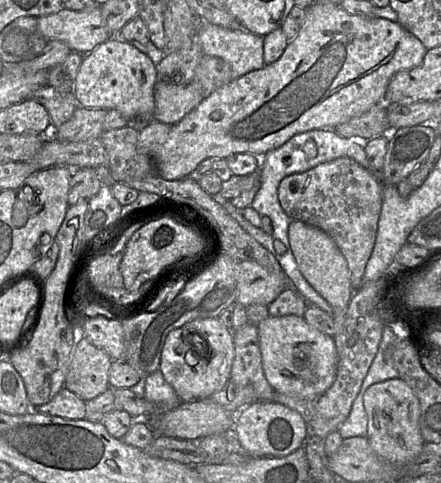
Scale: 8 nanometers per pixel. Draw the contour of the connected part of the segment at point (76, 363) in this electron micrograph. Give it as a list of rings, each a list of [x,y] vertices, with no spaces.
[[[86,337],[78,342],[64,387],[84,401],[91,400],[109,389],[109,370],[113,360]]]

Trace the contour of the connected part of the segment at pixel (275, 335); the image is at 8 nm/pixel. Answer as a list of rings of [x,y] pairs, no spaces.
[[[268,316],[257,325],[263,373],[275,392],[317,400],[333,384],[338,355],[333,337],[310,326],[303,317]]]

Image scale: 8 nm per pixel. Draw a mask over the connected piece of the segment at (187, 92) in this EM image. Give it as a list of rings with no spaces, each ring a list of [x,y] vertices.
[[[157,81],[154,87],[155,109],[153,120],[170,126],[181,121],[203,99],[199,83],[175,84]]]

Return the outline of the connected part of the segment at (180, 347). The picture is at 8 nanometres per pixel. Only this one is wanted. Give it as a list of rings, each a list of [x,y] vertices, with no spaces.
[[[198,318],[169,332],[159,369],[182,402],[203,400],[227,384],[234,356],[232,330],[221,324],[218,318]]]

